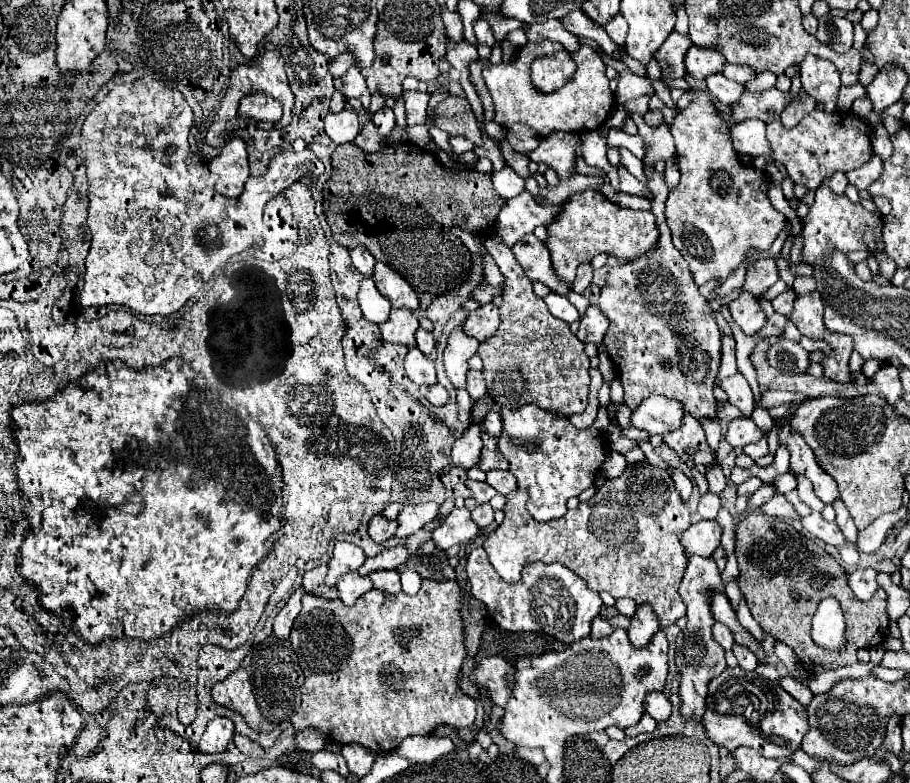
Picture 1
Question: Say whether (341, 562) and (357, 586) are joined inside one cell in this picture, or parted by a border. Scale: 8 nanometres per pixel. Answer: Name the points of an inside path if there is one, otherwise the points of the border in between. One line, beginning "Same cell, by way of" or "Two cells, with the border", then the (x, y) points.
Two cells, with the border (336, 586), (338, 577), (341, 577), (342, 575), (345, 575), (349, 572), (357, 572)

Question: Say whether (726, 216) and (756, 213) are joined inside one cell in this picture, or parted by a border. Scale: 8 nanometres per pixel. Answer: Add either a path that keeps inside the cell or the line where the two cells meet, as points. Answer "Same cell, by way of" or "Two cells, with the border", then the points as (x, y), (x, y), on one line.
Same cell, by way of (744, 219)

